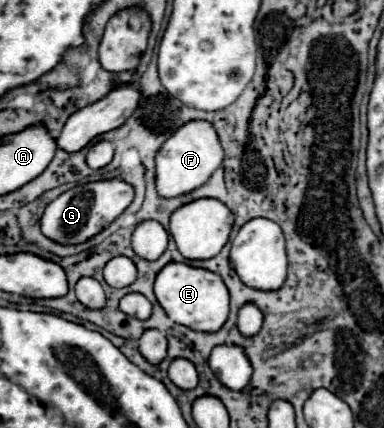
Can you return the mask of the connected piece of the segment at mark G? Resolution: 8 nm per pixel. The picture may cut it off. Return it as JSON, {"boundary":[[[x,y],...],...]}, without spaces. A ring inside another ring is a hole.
{"boundary":[[[102,179],[76,185],[54,199],[42,215],[42,233],[58,243],[82,243],[108,227],[134,199],[134,187],[122,179]]]}

